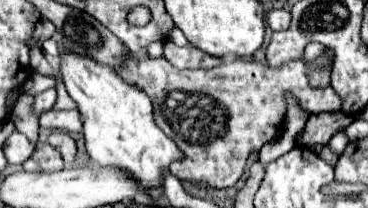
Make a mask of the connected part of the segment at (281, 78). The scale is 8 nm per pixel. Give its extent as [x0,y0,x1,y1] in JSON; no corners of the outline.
[120,47,342,189]

